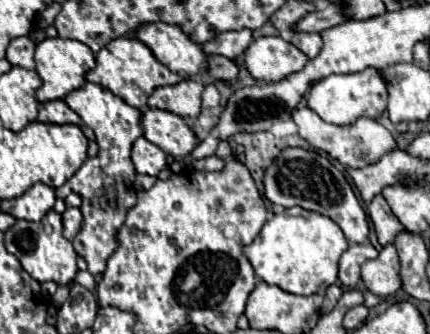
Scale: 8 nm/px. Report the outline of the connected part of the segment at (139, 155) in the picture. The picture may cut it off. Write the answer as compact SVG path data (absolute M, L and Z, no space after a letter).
M144 136L134 142L132 148L132 162L136 166L138 174L156 176L160 170L166 168L166 154L152 142L148 142Z

